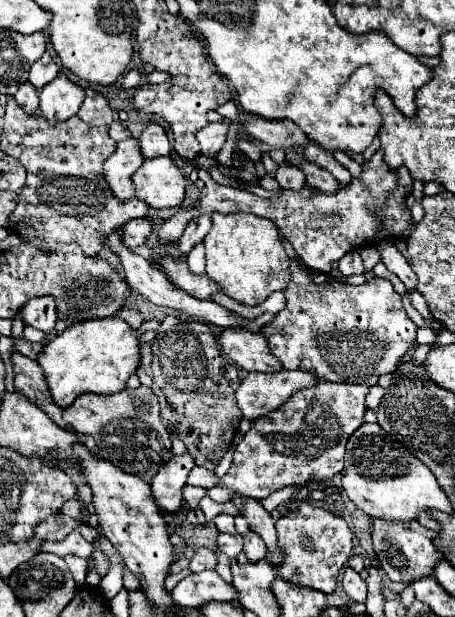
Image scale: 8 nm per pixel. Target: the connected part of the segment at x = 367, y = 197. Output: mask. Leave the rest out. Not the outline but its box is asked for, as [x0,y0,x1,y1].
[157,150,411,274]

